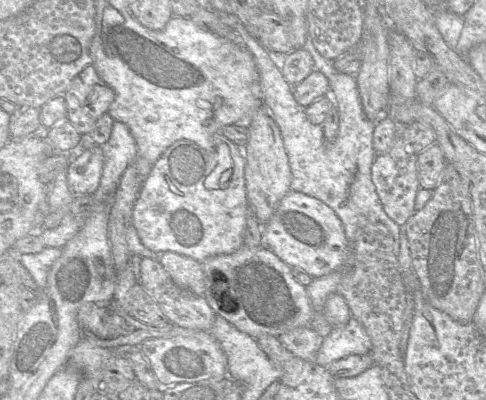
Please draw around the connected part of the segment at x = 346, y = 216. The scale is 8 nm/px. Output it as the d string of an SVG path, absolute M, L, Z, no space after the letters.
M241 22L230 26L242 37L247 51L251 54L256 68L259 73L260 89L264 102L264 107L269 110L270 115L279 127L284 148L287 152L288 161L292 173L292 180L290 188L292 191L304 193L306 195L315 197L329 206L339 217L343 224L345 236L349 244L353 244L359 230L369 223L382 223L391 232L394 238L393 253L398 258L400 251L400 230L401 226L396 224L385 212L380 198L377 194L375 185L372 181L371 169L373 162L376 158L376 153L373 149L373 131L376 123L370 121L362 107L362 102L358 90L358 84L356 77L338 72L334 68L334 60L324 58L314 47L310 36L308 35L307 27L307 39L304 48L311 54L314 60L314 71L322 72L329 80L330 91L325 95L331 97L335 108L339 112L339 130L336 140L329 142L323 135L322 124L315 125L311 123L305 114L305 107L299 105L293 97L293 86L291 86L283 77L279 68L279 62L274 54L267 51L261 43L255 39Z

